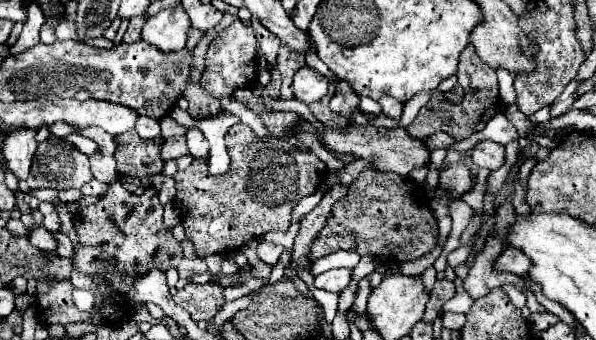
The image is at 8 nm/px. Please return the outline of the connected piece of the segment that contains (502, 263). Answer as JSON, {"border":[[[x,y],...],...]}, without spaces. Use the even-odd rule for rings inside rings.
{"border":[[[506,248],[502,256],[496,260],[496,268],[524,276],[530,270],[530,260],[526,260],[526,254],[518,252],[518,248]]]}

